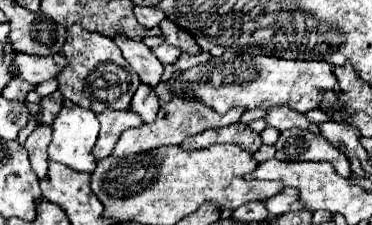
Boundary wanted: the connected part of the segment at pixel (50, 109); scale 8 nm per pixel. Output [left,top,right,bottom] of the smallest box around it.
[30,90,62,126]

